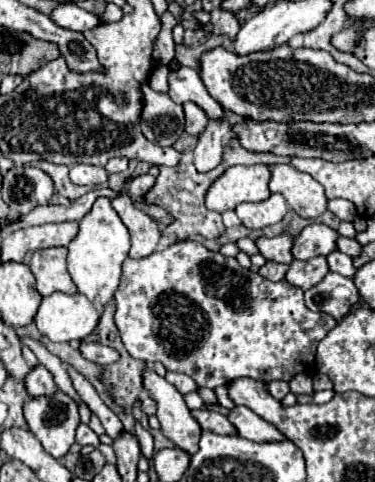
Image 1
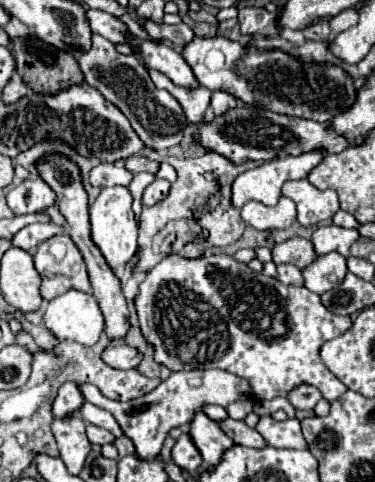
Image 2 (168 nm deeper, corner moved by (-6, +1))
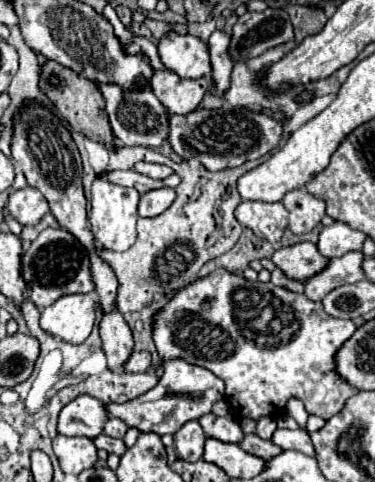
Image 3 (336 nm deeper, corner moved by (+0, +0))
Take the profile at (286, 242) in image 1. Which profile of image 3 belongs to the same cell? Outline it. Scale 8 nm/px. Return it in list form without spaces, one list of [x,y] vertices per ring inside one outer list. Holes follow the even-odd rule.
[[[297,243],[291,247],[281,247],[273,253],[271,261],[289,277],[295,281],[309,281],[309,277],[321,273],[325,265],[329,265],[329,259],[323,257],[315,243]]]

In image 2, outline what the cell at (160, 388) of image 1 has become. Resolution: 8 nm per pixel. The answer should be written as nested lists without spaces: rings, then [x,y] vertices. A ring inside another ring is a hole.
[[[197,412],[189,424],[189,436],[197,450],[201,452],[203,460],[211,466],[215,466],[221,460],[221,454],[225,448],[233,446],[233,440],[225,436],[225,432],[219,428],[215,420],[205,416],[203,412]]]

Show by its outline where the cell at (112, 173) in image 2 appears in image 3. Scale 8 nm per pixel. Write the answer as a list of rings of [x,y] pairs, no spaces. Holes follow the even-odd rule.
[[[113,171],[113,173],[107,173],[107,179],[117,183],[117,185],[123,185],[123,187],[133,187],[137,189],[141,195],[151,191],[151,189],[159,189],[163,187],[163,181],[155,181],[155,179],[149,179],[137,171]]]

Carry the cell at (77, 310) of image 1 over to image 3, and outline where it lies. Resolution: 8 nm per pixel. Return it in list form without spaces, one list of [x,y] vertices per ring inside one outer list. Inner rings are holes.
[[[65,295],[41,313],[41,327],[67,343],[83,343],[95,325],[91,295]]]

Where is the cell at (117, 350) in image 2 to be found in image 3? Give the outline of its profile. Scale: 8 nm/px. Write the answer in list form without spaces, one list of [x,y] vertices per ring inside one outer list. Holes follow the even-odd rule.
[[[133,351],[129,361],[125,363],[125,371],[129,373],[145,373],[151,367],[151,353],[149,351]]]

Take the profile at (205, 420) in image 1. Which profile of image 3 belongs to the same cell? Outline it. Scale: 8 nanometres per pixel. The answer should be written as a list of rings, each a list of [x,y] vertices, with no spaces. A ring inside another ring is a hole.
[[[245,435],[243,443],[239,445],[243,451],[255,455],[255,457],[261,457],[261,459],[269,459],[269,457],[275,457],[277,453],[283,453],[281,447],[273,445],[273,441],[265,441],[265,439],[259,439],[257,435]]]

